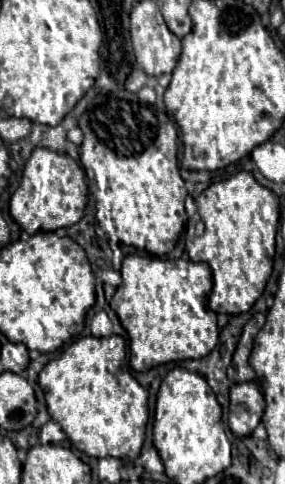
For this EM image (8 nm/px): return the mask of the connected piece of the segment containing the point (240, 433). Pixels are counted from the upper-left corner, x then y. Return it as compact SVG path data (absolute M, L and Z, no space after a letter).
M254 382L236 384L230 390L230 416L228 426L234 436L244 438L254 432L264 414L266 402Z

